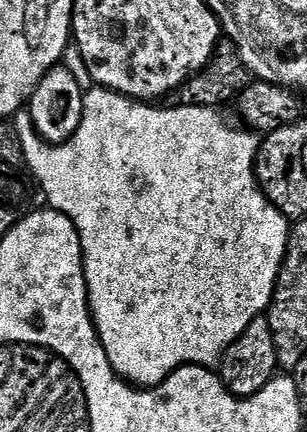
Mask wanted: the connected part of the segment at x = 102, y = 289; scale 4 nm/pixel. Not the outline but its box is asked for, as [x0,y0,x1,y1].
[17,87,291,387]

